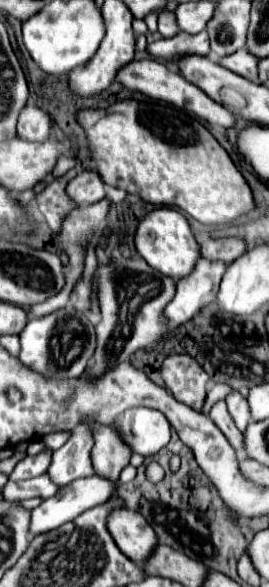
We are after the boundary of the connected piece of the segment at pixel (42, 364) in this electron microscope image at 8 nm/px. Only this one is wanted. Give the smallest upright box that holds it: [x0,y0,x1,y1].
[18,306,96,380]

